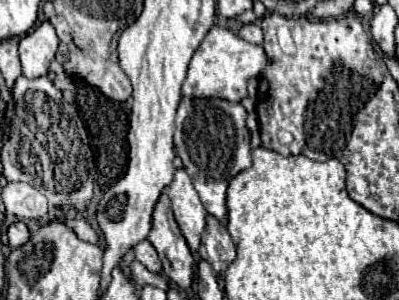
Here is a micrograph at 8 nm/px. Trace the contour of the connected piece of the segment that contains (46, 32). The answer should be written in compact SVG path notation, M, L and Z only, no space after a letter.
M42 22L36 30L20 40L22 74L26 78L46 76L50 62L58 50L58 36L50 22Z

